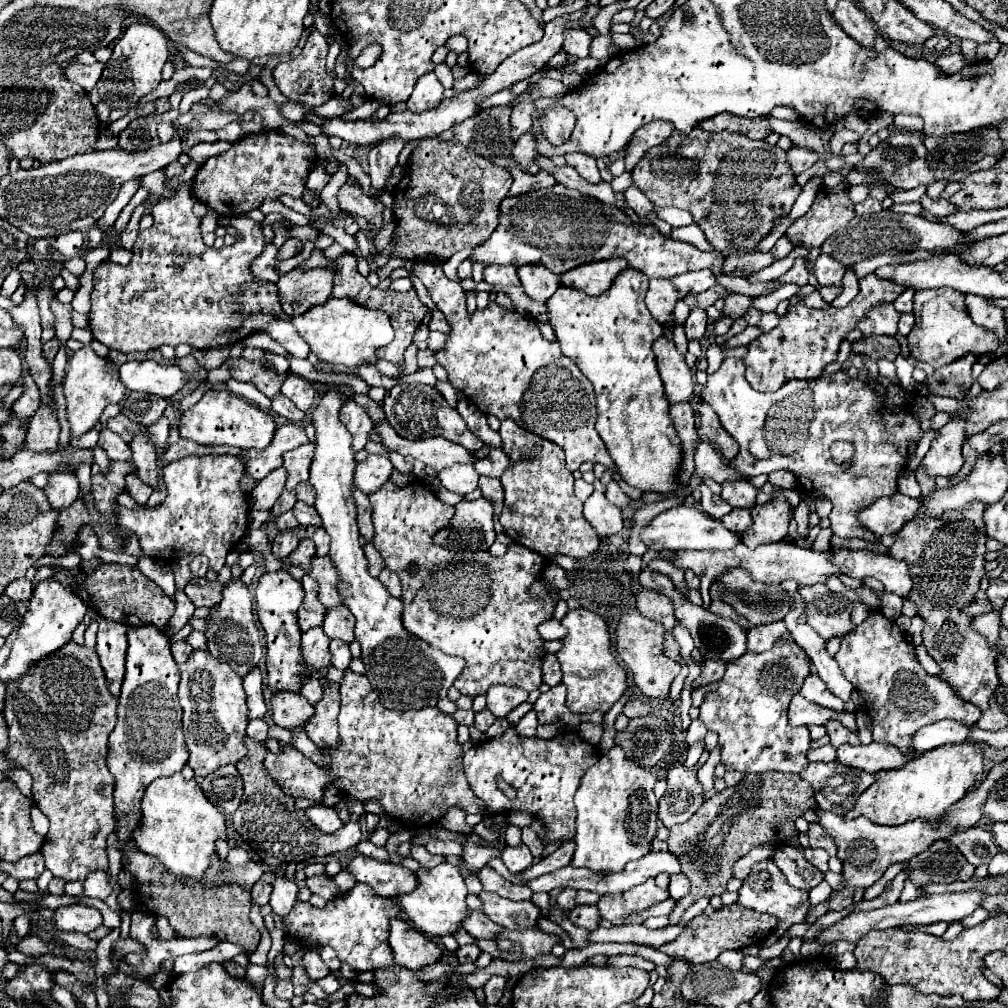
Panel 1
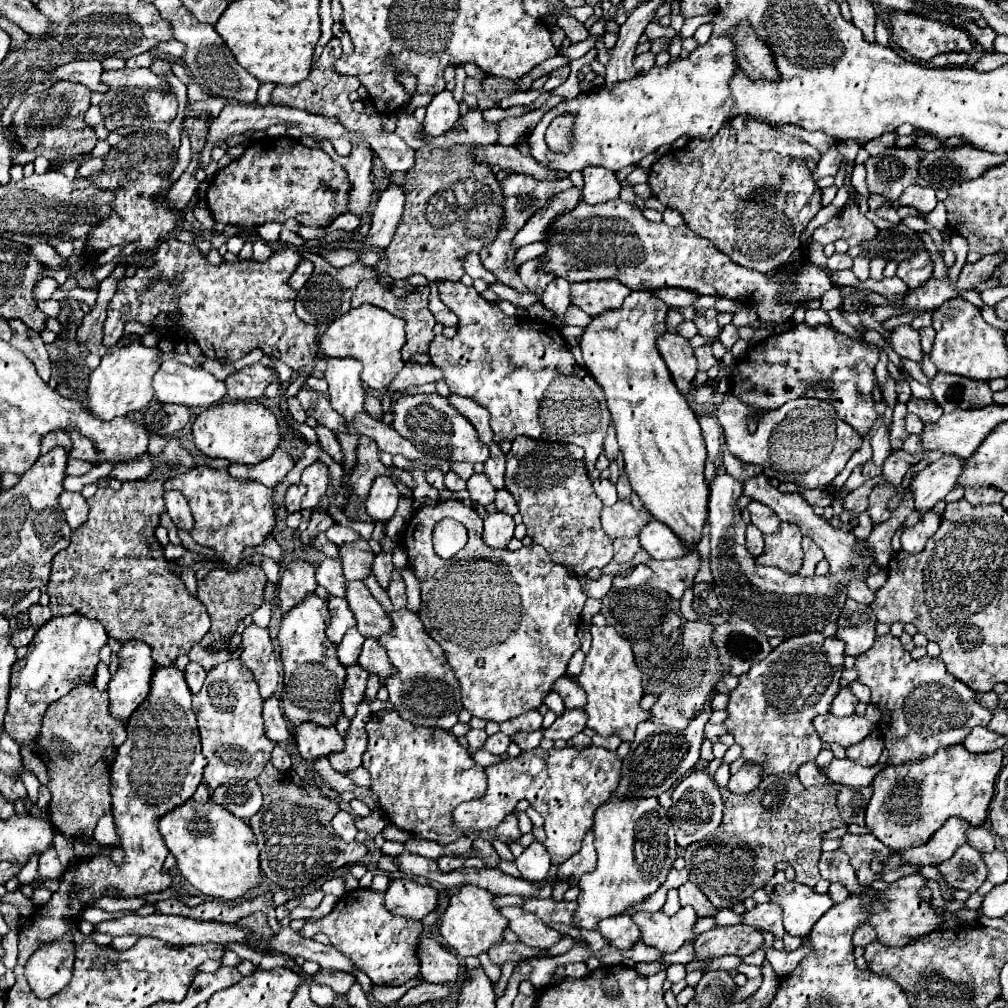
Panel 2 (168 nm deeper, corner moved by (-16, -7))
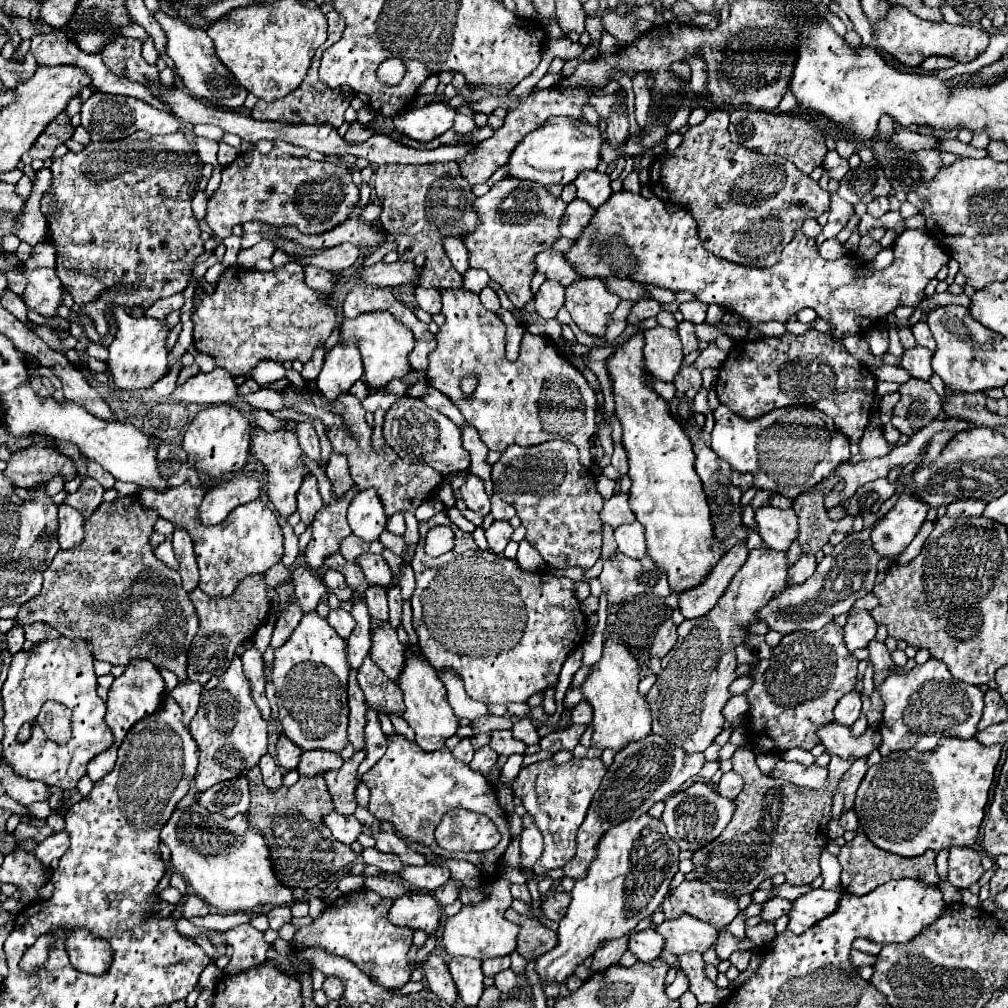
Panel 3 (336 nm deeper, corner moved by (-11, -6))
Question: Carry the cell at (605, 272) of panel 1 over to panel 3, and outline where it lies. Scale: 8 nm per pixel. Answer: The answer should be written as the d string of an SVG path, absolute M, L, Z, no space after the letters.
M580 278L565 288L569 298L569 314L573 322L587 334L603 336L607 316L617 308L621 298L611 294L600 278Z

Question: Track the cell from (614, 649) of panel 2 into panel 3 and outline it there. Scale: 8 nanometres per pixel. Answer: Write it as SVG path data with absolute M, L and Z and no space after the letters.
M607 638L601 660L581 686L583 700L593 706L593 740L597 748L611 748L619 752L633 740L641 740L651 732L651 710L647 700L637 692L639 668L633 654L619 642Z

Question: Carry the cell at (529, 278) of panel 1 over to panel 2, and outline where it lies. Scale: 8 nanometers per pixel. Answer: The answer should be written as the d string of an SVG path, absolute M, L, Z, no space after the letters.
M554 279L542 293L542 303L556 315L564 315L570 305L570 283L566 279Z

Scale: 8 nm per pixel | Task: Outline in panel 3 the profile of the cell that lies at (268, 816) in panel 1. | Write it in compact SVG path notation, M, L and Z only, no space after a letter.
M253 766L247 772L249 790L251 790L251 808L247 812L247 822L251 828L259 828L271 852L271 864L275 876L289 888L313 888L319 882L325 882L329 876L349 866L357 854L337 842L329 840L329 834L321 830L321 818L311 816L307 820L307 812L321 812L321 808L333 808L333 798L327 790L323 774L308 778L300 775L295 786L281 786L279 790L267 790L263 786L259 766Z

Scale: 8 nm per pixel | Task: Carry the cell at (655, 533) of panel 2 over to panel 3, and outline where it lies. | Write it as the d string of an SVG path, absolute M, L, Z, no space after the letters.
M631 522L615 528L615 540L621 554L627 554L631 558L647 556L647 542L643 534L643 526L639 522Z

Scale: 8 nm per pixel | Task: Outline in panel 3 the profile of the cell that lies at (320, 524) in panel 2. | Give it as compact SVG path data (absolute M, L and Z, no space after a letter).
M303 564L291 570L291 578L295 582L295 594L299 596L297 600L301 604L301 610L305 612L315 610L315 606L319 604L319 598L327 594L327 588L323 586L321 576L317 576L307 564Z

